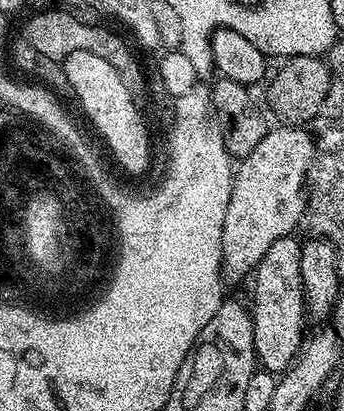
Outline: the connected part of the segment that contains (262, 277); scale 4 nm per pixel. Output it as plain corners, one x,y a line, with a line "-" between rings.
286,235
265,252
265,257
255,266
253,280
255,284
251,287
251,299
249,298
249,310
253,321
253,341
255,342
255,358
258,366
264,371
282,373
295,362
301,348
305,343
303,335
303,319
308,318
307,297
303,293
303,282
301,281
301,253
303,243
295,240
295,237

